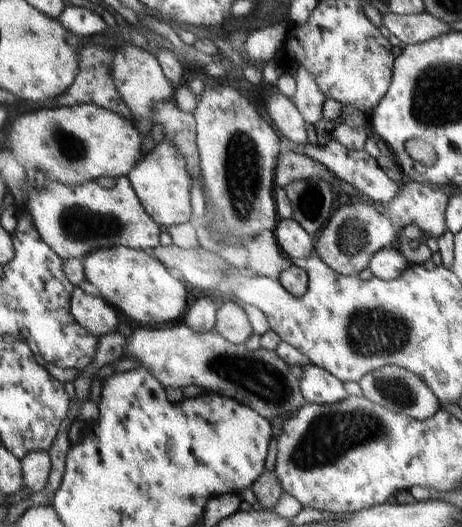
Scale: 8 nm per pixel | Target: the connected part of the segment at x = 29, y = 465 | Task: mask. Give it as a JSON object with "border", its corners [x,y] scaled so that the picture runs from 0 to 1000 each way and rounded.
{"border":[[[69,856],[43,871],[52,935],[89,934],[106,909],[113,879],[102,856]]]}

